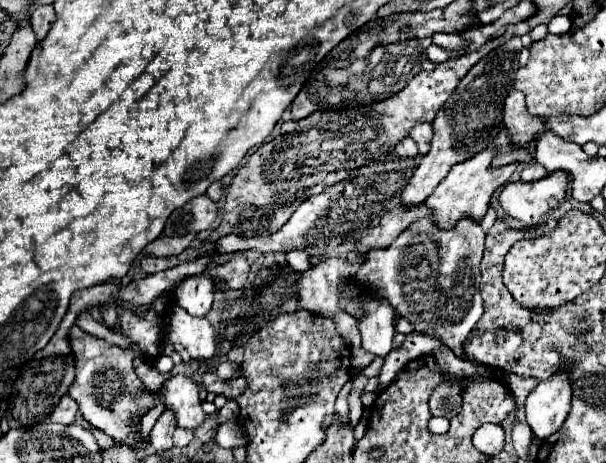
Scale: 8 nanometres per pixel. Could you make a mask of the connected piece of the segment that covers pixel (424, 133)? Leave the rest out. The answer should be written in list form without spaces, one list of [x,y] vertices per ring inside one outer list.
[[[418,123],[410,131],[410,137],[416,141],[420,155],[426,155],[430,149],[430,139],[432,139],[432,125],[430,123]]]

